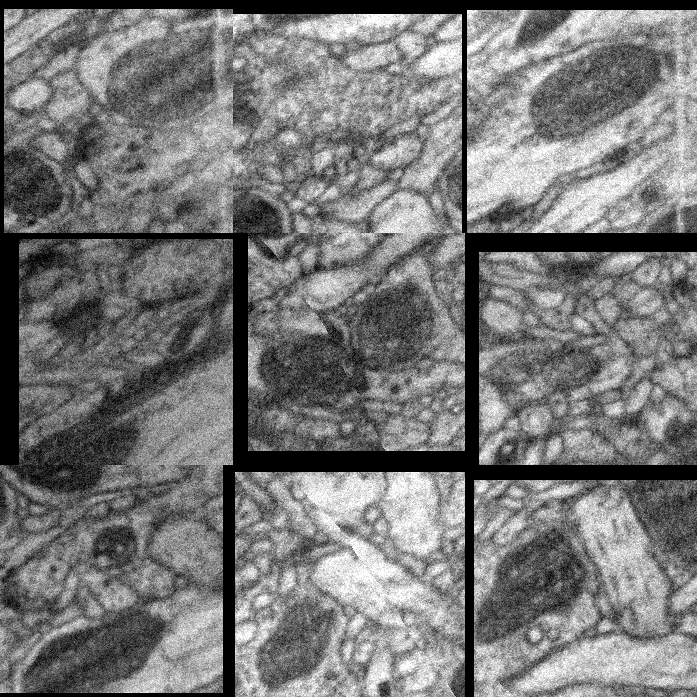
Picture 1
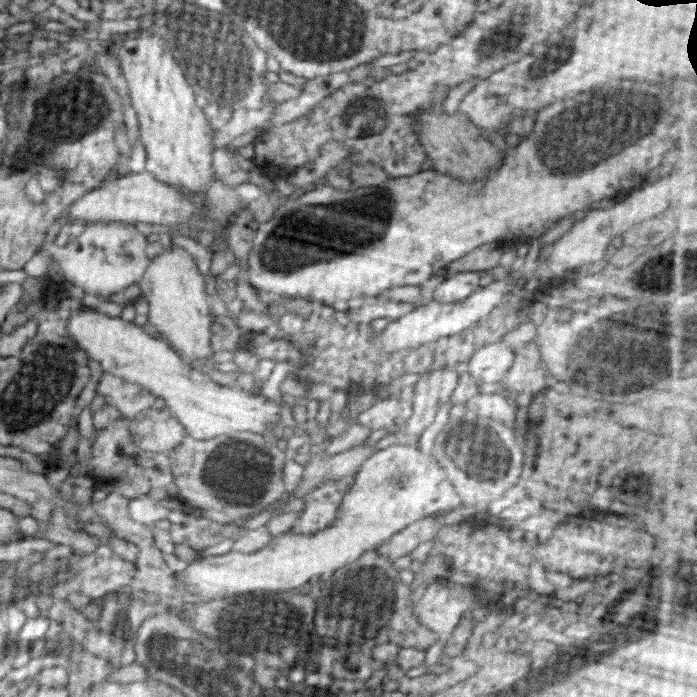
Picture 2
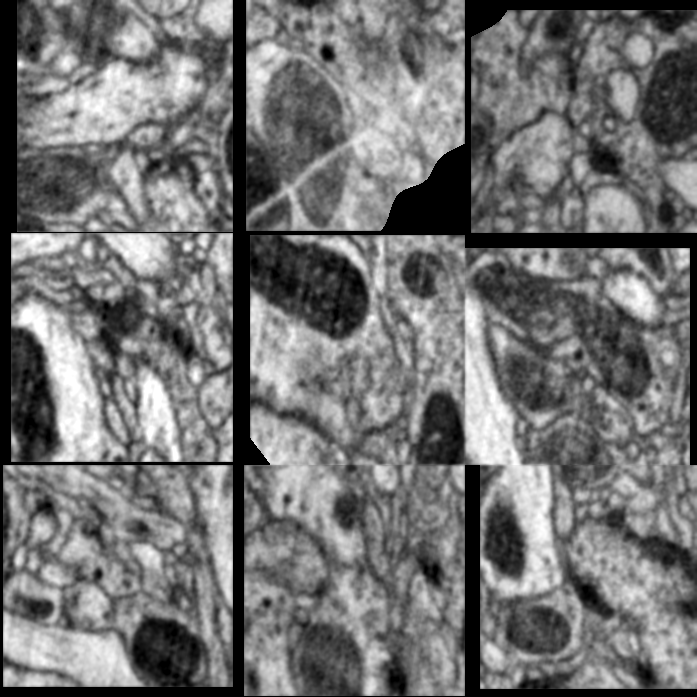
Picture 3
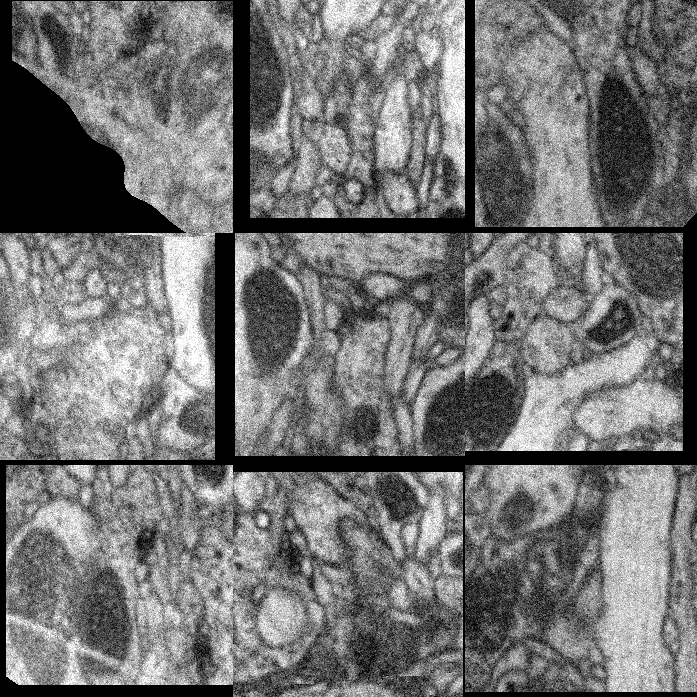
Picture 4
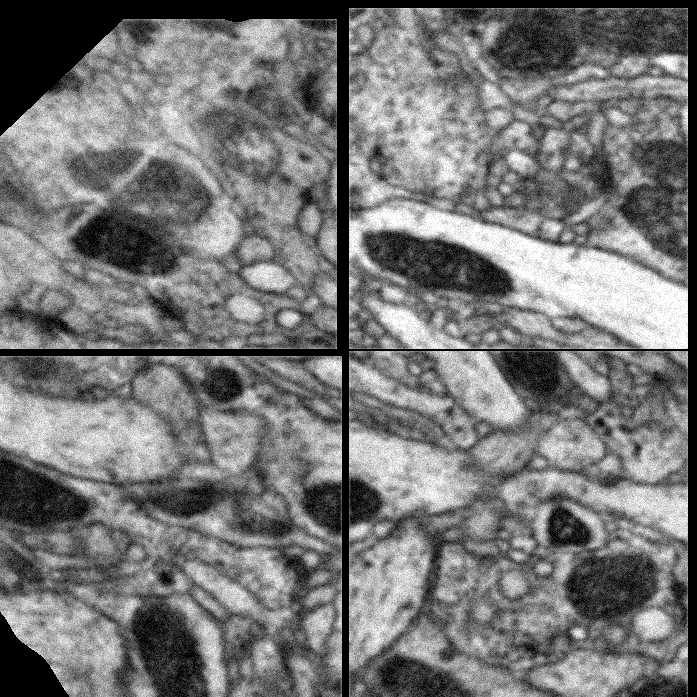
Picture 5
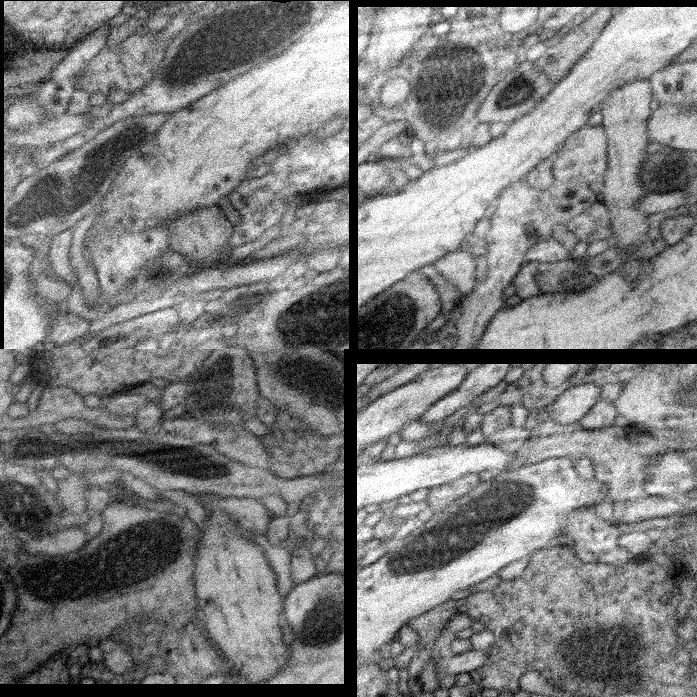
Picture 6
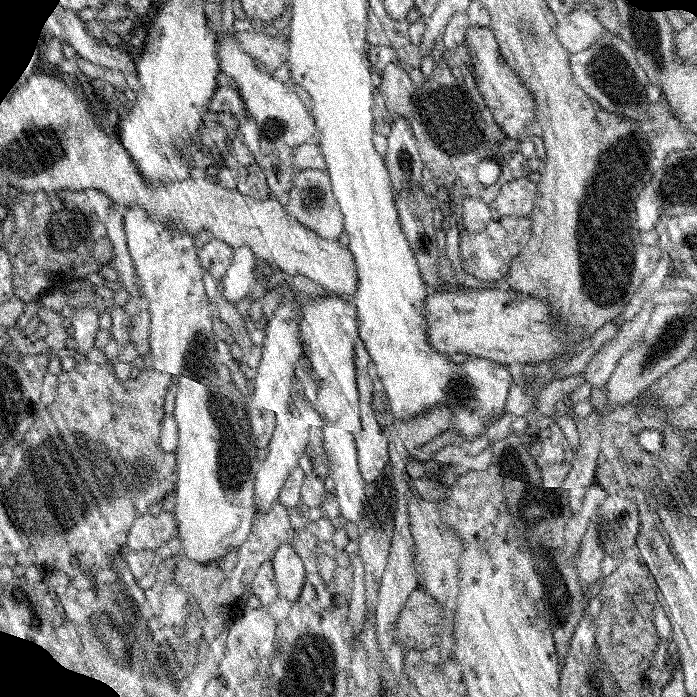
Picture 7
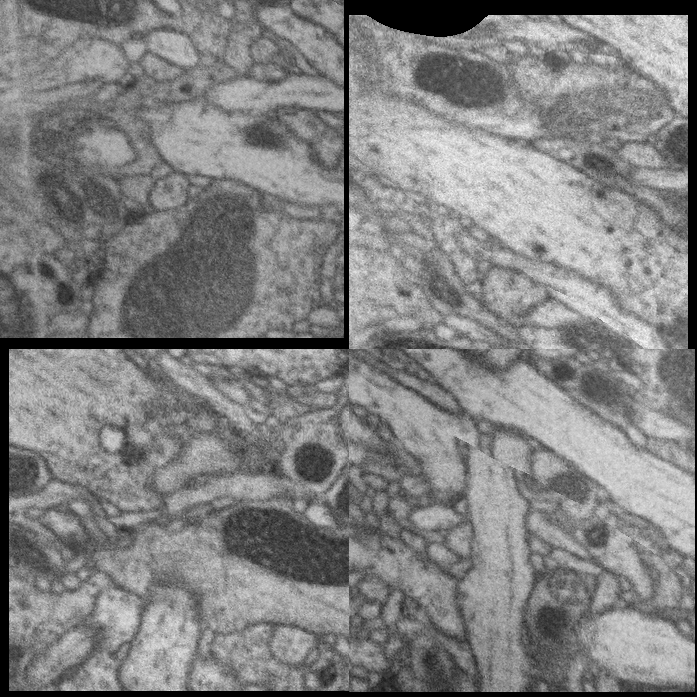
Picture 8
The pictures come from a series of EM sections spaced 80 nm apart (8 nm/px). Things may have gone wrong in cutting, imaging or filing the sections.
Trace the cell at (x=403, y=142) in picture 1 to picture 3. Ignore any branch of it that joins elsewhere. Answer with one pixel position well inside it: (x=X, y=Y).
(x=210, y=322)

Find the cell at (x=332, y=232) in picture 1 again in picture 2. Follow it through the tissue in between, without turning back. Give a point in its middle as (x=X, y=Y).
(x=322, y=506)

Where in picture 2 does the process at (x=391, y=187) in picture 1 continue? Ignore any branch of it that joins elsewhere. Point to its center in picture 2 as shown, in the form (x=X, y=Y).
(x=322, y=468)

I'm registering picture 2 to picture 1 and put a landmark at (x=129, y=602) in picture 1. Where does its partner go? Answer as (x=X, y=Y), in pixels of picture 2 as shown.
(x=377, y=175)

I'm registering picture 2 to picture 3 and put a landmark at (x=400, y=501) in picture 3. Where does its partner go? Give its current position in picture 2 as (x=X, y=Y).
(x=485, y=292)

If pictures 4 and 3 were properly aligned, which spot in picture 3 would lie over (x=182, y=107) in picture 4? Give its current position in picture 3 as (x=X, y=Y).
(x=396, y=73)

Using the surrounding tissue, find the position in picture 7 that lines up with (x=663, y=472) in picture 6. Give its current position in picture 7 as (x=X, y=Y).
(x=189, y=617)

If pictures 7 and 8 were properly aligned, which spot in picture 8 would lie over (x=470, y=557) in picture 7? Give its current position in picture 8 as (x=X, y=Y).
(x=619, y=269)

